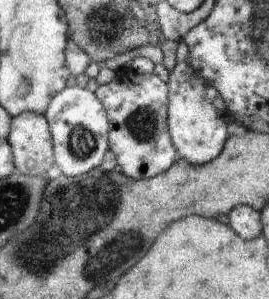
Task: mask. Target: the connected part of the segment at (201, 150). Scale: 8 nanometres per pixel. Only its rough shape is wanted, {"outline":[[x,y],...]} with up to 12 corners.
{"outline":[[186,61],[168,78],[179,157],[218,158],[234,116]]}

